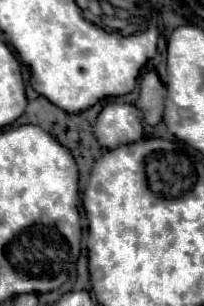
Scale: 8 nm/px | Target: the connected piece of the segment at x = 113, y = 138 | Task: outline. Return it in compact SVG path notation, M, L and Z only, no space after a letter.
M108 103L96 119L94 135L106 149L140 141L144 137L140 111L130 103Z

